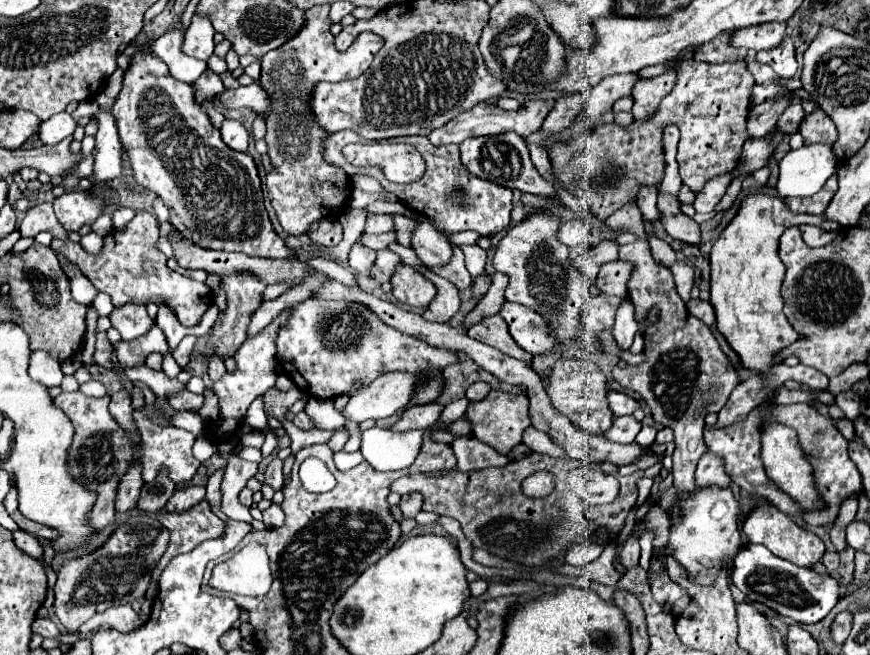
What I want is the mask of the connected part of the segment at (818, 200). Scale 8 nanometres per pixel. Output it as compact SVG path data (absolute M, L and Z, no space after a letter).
M836 174L826 180L826 184L822 186L820 192L816 192L810 198L786 198L786 204L790 206L790 210L794 212L806 212L806 214L822 214L826 210L826 206L830 204L832 196L838 190L838 182L836 182Z

